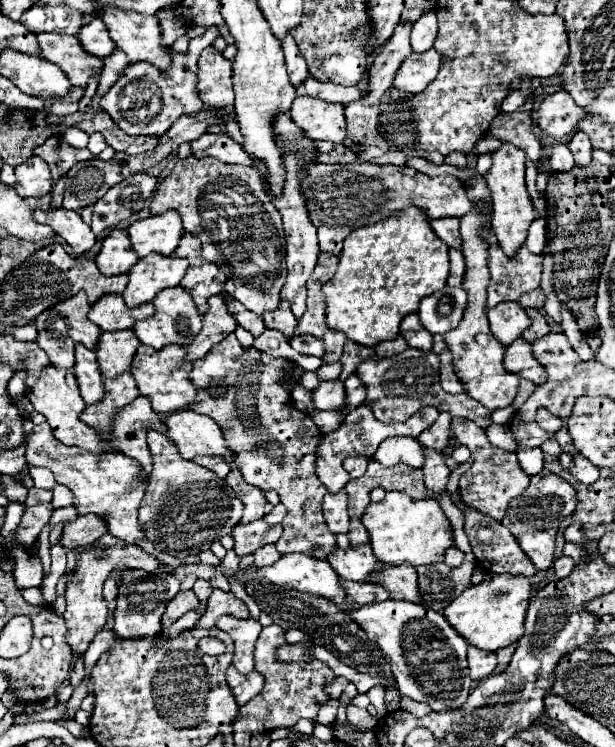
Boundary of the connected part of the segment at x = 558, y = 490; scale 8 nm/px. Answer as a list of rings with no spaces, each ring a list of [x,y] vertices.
[[[542,469],[538,475],[530,477],[530,487],[520,497],[512,499],[502,523],[510,529],[510,533],[520,543],[522,551],[532,559],[532,563],[538,569],[548,569],[554,561],[554,539],[556,539],[556,535],[534,535],[534,533],[558,529],[560,523],[574,513],[576,505],[578,505],[578,499],[576,499],[574,487],[570,483],[566,483],[560,475]]]

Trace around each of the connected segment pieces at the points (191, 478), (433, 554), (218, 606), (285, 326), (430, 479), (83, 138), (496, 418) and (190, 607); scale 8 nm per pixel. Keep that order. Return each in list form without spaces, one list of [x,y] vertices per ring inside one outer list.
[[[148,431],[148,447],[154,457],[150,483],[140,505],[140,525],[158,551],[186,551],[204,547],[232,533],[240,521],[242,501],[216,473],[184,459],[176,445],[162,433]]]
[[[388,491],[384,501],[370,503],[364,517],[364,527],[370,533],[370,545],[382,563],[388,565],[428,565],[444,561],[444,551],[454,545],[452,527],[440,505],[434,499],[412,499],[400,491]]]
[[[214,589],[206,603],[208,603],[206,613],[196,621],[194,629],[210,629],[210,627],[216,625],[218,617],[220,617],[220,615],[226,615],[226,613],[236,615],[236,617],[240,617],[240,619],[250,617],[246,603],[240,601],[232,591],[220,591],[220,589]]]
[[[284,301],[280,303],[280,307],[276,311],[272,311],[272,315],[264,317],[264,323],[266,323],[266,327],[282,331],[286,337],[292,337],[298,327],[298,319],[290,313],[288,303],[284,303]]]
[[[422,447],[424,453],[424,483],[428,489],[432,489],[434,493],[442,493],[446,491],[446,481],[450,475],[450,469],[444,463],[444,453],[434,451],[430,447]]]
[[[66,129],[62,133],[62,139],[66,143],[70,143],[72,147],[86,147],[86,143],[88,143],[88,135],[84,131],[80,131],[80,129]]]
[[[512,406],[506,408],[498,409],[498,411],[492,411],[492,422],[500,425],[509,424],[509,420],[512,420],[512,417],[516,413],[516,410]]]
[[[180,591],[180,593],[176,593],[176,597],[168,603],[168,607],[166,607],[164,615],[162,615],[162,625],[164,625],[164,627],[172,625],[172,623],[174,623],[176,619],[180,619],[184,613],[198,609],[198,605],[200,605],[200,601],[198,601],[198,597],[194,595],[194,591]]]

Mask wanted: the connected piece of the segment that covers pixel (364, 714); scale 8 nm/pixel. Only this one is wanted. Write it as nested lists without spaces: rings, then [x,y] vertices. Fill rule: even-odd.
[[[350,705],[346,709],[346,715],[348,715],[348,723],[352,727],[356,727],[358,731],[374,731],[374,727],[376,727],[376,719],[366,709]]]

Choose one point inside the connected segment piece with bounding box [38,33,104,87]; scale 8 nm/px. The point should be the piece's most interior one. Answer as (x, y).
(64, 50)

